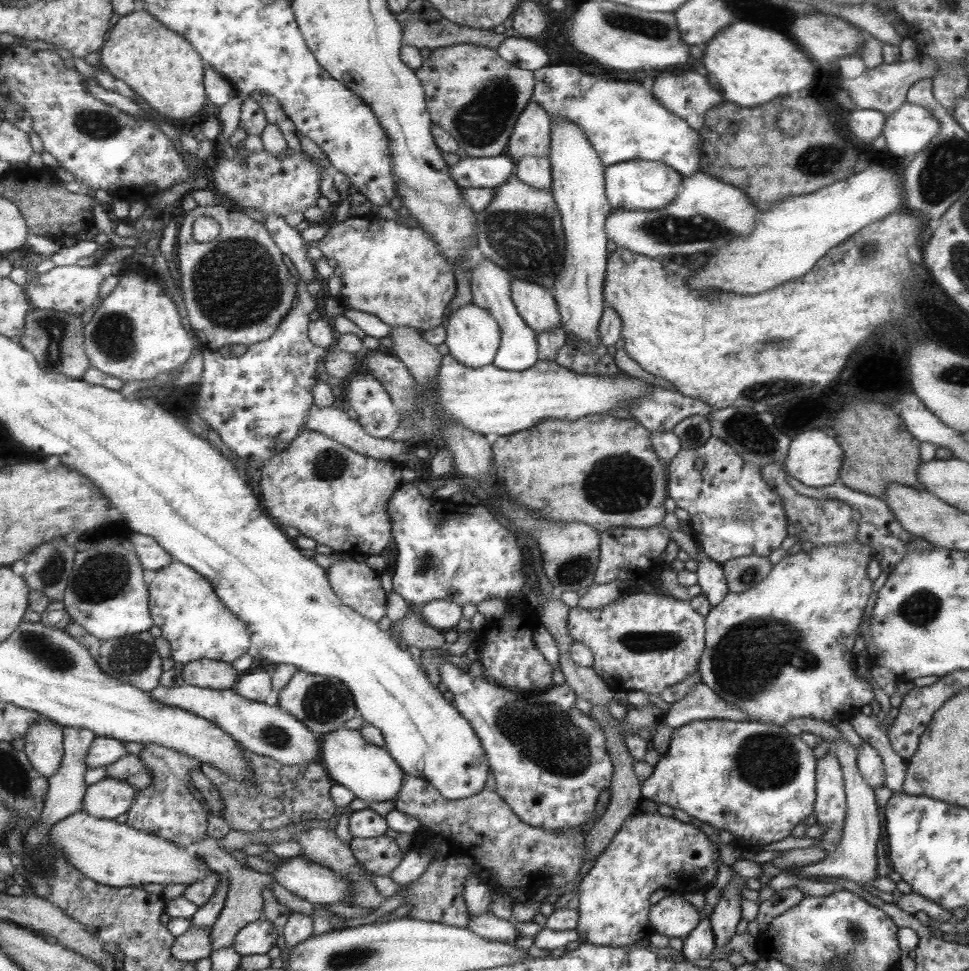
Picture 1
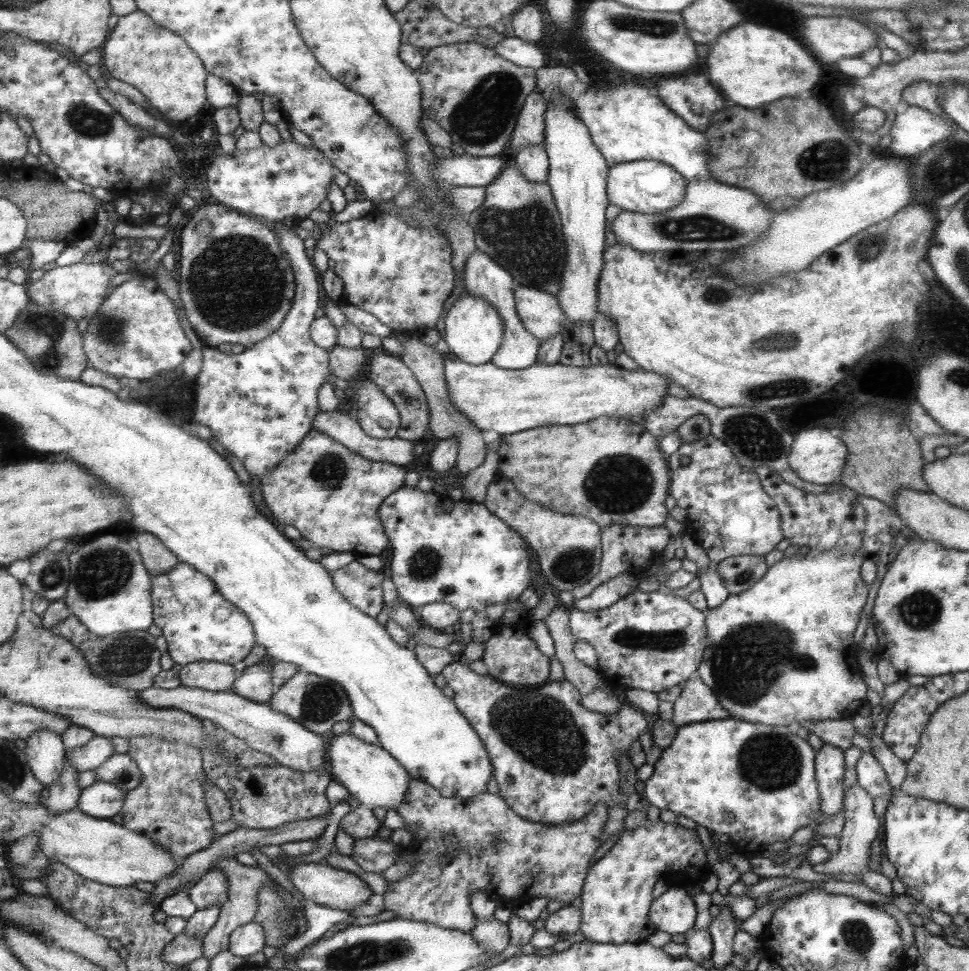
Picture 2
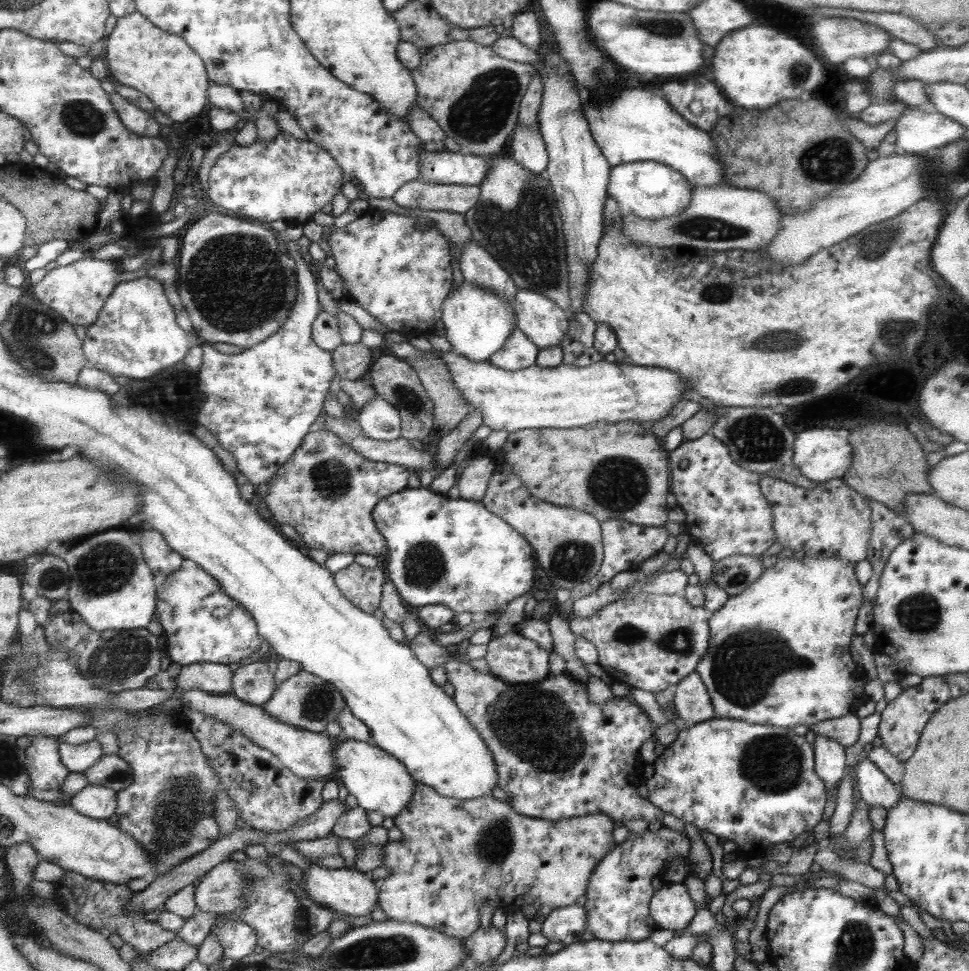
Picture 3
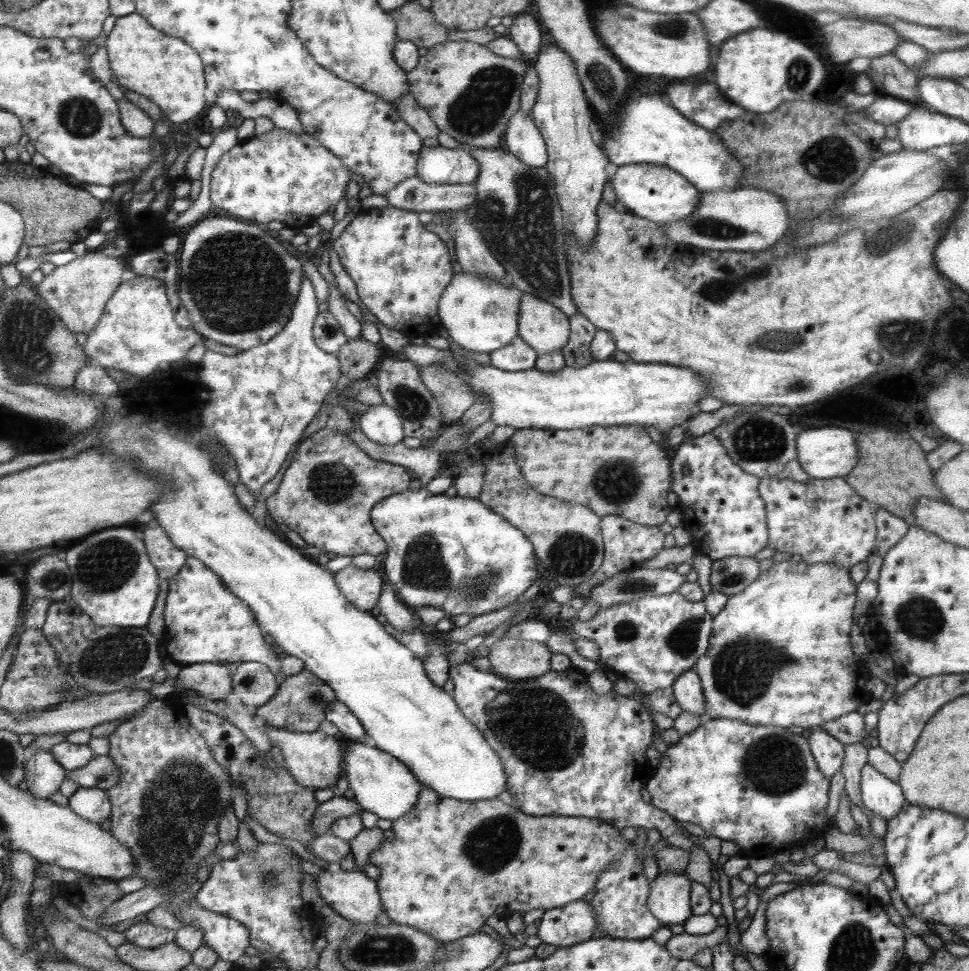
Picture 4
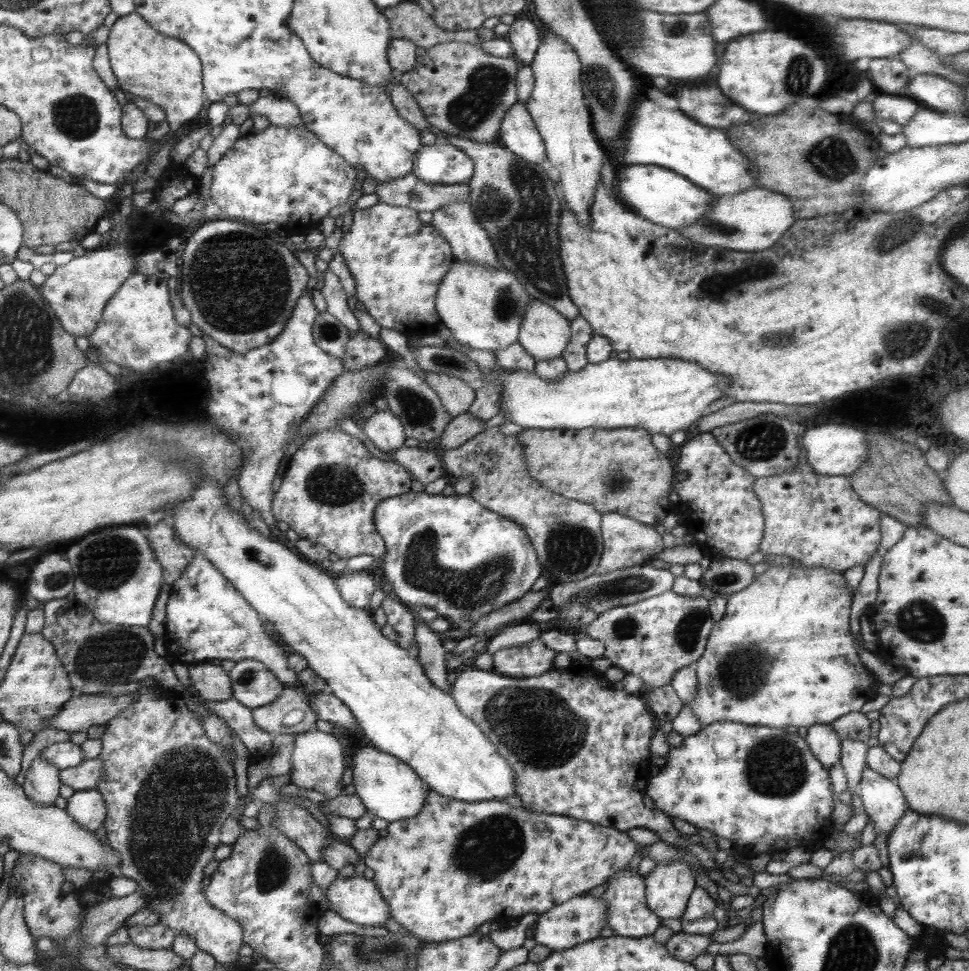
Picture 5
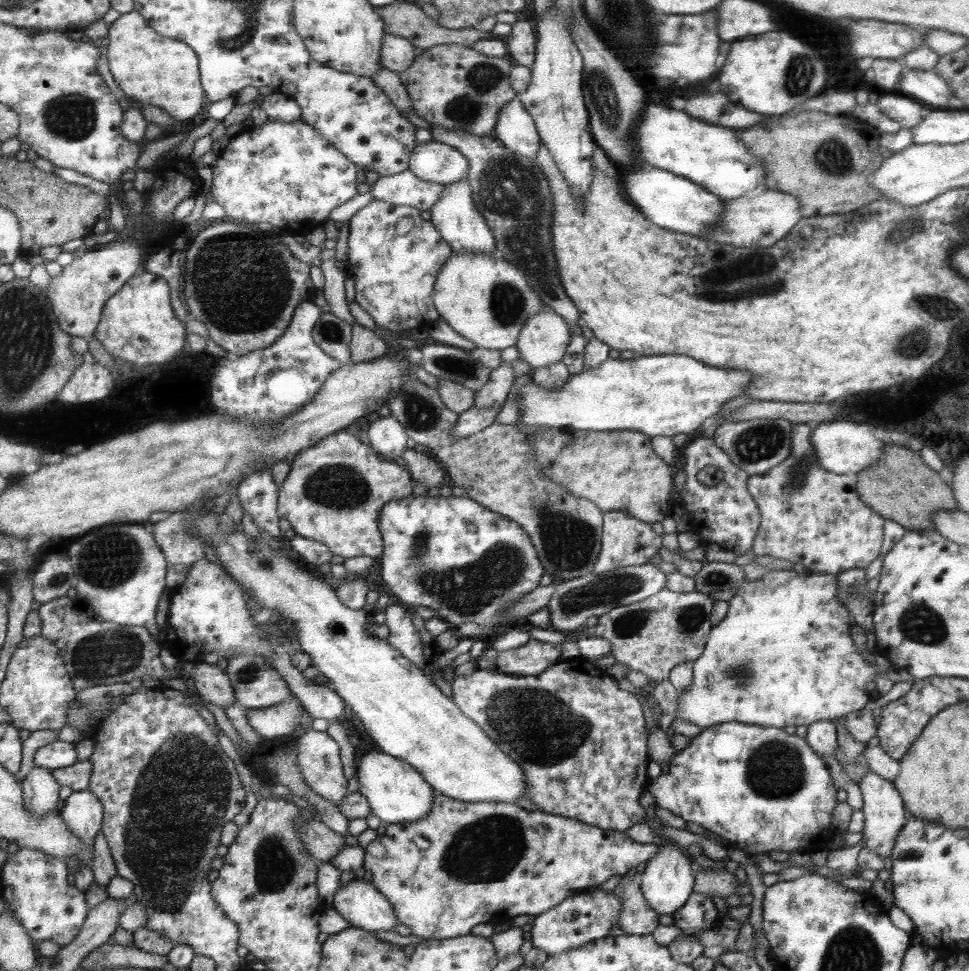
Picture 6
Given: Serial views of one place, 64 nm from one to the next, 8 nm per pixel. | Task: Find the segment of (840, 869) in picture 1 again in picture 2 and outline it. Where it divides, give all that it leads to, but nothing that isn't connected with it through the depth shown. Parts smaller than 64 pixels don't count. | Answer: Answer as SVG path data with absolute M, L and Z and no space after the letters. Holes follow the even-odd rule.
M857 783L848 789L845 797L844 816L846 818L843 831L840 834L840 848L837 853L831 854L831 857L825 863L813 865L816 873L828 874L852 874L858 876L862 874L864 868L868 867L868 851L871 842L878 836L883 824L874 812L874 798Z

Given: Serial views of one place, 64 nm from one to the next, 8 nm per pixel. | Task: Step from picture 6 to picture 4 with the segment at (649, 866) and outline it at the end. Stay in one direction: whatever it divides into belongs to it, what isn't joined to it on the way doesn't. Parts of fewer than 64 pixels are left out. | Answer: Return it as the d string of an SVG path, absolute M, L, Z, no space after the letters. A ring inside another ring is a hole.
M659 872L659 875L654 878L647 905L651 913L663 923L663 927L669 928L669 924L684 924L692 915L691 882L687 874L674 874L674 872L672 874Z

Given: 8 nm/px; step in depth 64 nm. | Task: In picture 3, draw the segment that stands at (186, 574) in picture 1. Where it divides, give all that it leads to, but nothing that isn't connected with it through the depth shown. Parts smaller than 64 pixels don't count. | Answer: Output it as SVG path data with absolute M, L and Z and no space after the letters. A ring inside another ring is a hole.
M184 560L183 565L170 576L162 578L159 586L159 621L166 637L165 650L171 662L181 666L210 662L212 664L231 665L244 658L250 658L260 648L262 641L253 616L233 598L230 598L220 583L208 574L197 562Z

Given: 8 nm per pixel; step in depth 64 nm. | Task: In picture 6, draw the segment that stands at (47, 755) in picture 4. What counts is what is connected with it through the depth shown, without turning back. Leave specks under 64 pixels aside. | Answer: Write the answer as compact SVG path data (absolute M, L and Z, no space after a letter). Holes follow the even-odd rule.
M35 766L22 784L28 809L36 817L48 817L58 811L62 785L56 779L55 770Z

